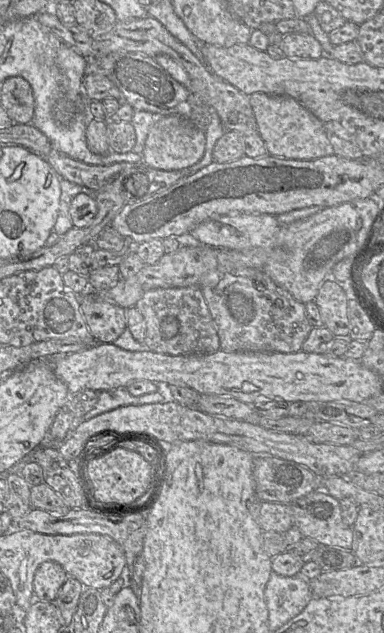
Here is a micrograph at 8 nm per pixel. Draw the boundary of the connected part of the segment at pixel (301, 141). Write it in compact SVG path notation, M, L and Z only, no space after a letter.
M256 92L249 95L258 133L269 155L297 160L312 160L334 154L322 122L297 100L288 96Z

